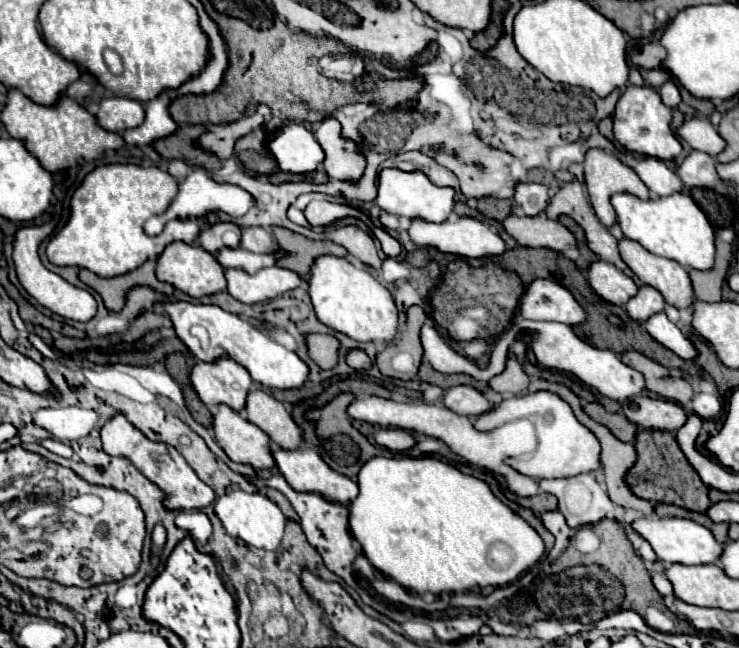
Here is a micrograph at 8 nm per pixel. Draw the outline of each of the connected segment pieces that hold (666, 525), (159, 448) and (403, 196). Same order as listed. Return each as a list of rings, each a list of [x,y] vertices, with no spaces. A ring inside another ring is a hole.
[[[641,517],[633,521],[633,529],[651,545],[655,555],[665,563],[681,563],[681,565],[705,565],[719,561],[719,555],[723,553],[723,545],[719,545],[713,537],[713,533],[689,519],[659,519],[659,517]]]
[[[117,415],[115,419],[107,421],[101,429],[103,439],[103,451],[111,457],[125,457],[129,459],[151,483],[155,483],[163,491],[163,507],[167,511],[179,511],[179,509],[205,509],[213,503],[215,493],[211,487],[207,487],[195,471],[187,465],[187,461],[169,445],[155,443],[147,439],[139,429],[131,427],[123,415]]]
[[[383,169],[379,173],[379,195],[377,195],[377,205],[393,213],[397,217],[407,217],[407,219],[423,219],[429,223],[443,223],[453,211],[455,205],[455,191],[451,187],[437,187],[433,185],[423,173],[413,171],[405,173],[399,169]]]

